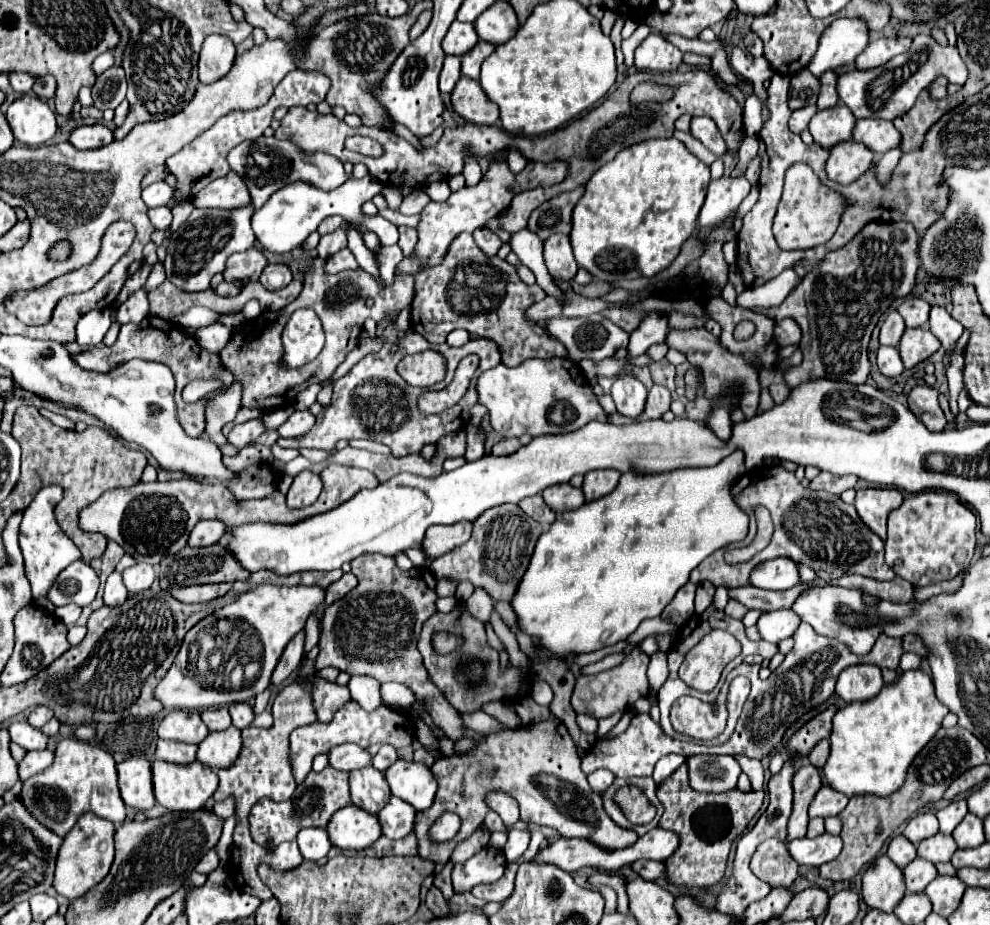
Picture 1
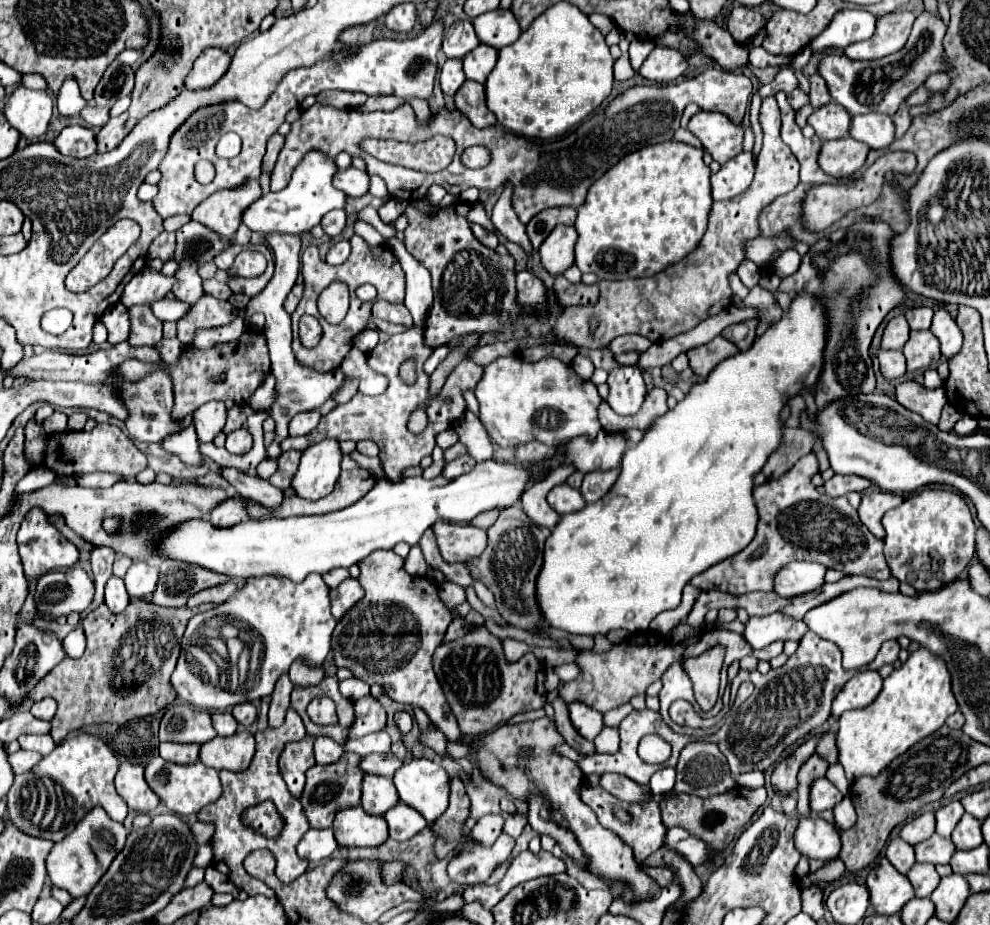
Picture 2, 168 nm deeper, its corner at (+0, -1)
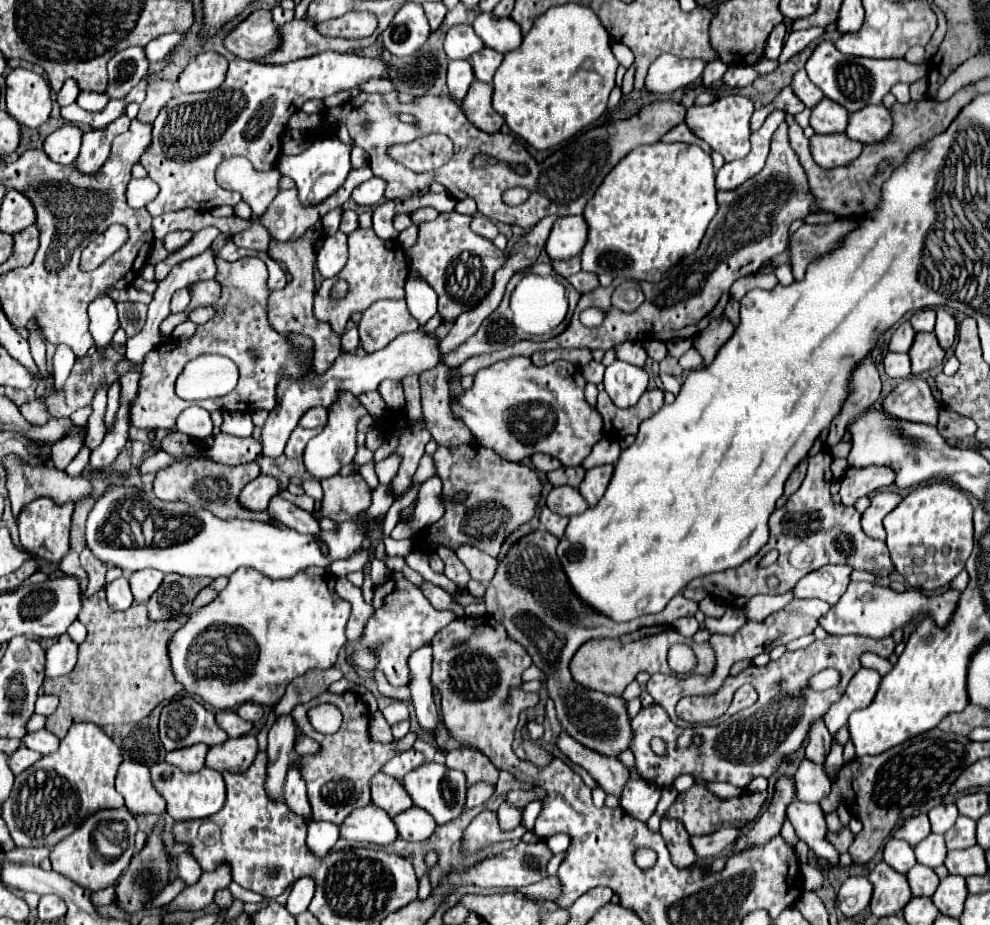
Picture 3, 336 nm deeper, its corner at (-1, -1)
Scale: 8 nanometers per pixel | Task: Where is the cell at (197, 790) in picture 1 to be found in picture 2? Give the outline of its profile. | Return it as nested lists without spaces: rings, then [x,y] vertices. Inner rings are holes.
[[[153,758],[145,768],[145,780],[151,786],[151,790],[161,798],[161,802],[173,812],[173,814],[197,814],[203,806],[215,802],[221,796],[221,782],[219,772],[213,768],[207,768],[205,764],[197,762],[191,766],[179,766],[173,762],[165,762],[163,758]]]

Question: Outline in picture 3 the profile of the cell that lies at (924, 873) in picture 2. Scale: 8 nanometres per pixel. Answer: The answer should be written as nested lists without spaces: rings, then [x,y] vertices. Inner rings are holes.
[[[916,864],[908,870],[906,874],[908,882],[910,882],[910,888],[912,888],[912,894],[914,896],[932,896],[938,888],[938,876],[932,868],[928,866],[922,866],[922,864]]]

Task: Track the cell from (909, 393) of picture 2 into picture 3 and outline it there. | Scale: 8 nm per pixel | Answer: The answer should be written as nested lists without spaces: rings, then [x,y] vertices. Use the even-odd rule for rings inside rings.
[[[910,376],[900,382],[884,400],[884,410],[900,420],[936,424],[938,404],[930,394],[926,380]]]

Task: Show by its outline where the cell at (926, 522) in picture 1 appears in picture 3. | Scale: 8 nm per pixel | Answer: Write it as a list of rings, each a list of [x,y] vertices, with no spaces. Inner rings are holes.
[[[934,482],[912,490],[884,518],[884,528],[888,532],[886,546],[896,572],[902,574],[912,588],[920,590],[946,588],[964,570],[974,546],[972,504],[962,490],[946,482]]]

